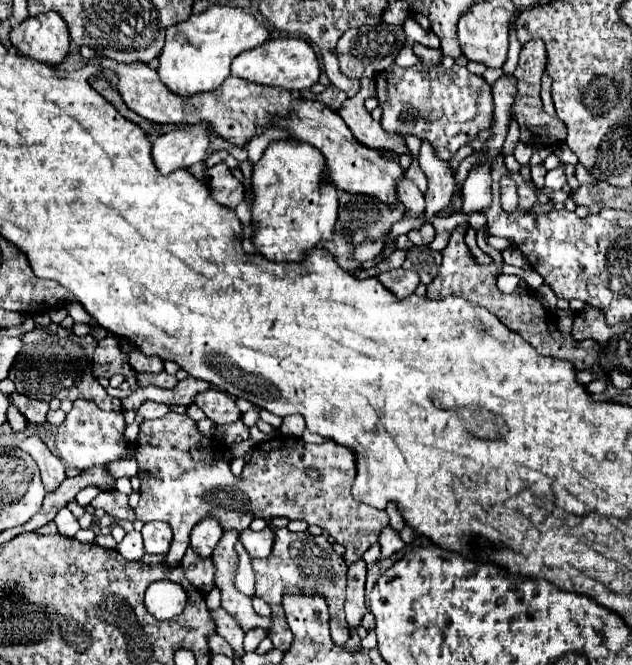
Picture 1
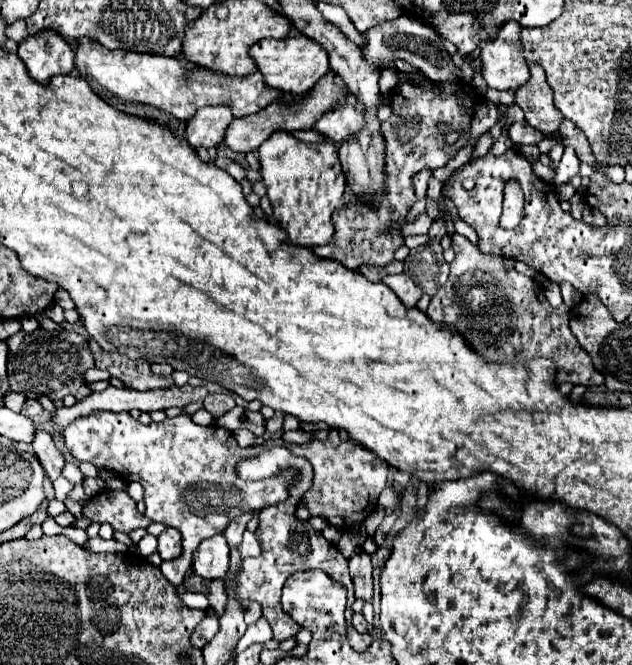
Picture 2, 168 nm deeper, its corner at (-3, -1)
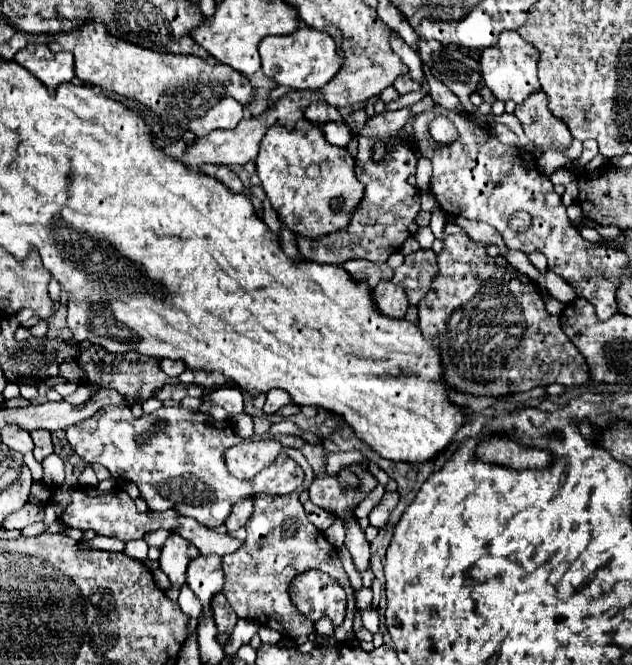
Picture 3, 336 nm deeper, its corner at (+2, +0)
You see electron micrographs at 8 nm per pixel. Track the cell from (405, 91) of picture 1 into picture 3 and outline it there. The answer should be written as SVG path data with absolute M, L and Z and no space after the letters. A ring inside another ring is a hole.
M424 97L422 101L410 107L374 115L366 123L366 127L360 131L358 155L356 155L356 177L364 185L360 207L352 215L348 227L336 235L322 237L316 241L300 237L298 249L310 249L310 257L306 259L314 263L336 263L336 265L342 265L350 259L368 259L372 263L386 263L390 253L398 251L400 245L418 231L414 217L420 211L420 192L416 187L408 185L408 177L414 175L416 171L416 155L412 155L412 149L408 147L408 143L400 139L400 131L412 115L432 107L434 107L434 101L430 97ZM376 141L384 143L386 155L382 161L372 159Z

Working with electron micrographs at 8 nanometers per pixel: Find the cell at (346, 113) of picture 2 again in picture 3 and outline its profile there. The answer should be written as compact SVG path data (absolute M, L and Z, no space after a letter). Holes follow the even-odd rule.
M318 101L318 103L312 103L308 109L306 109L306 119L314 125L324 125L324 123L330 123L330 121L340 121L342 115L336 107L324 103L324 101Z

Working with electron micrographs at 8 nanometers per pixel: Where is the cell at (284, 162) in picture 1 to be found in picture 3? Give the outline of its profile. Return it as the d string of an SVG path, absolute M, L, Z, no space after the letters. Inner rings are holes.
M274 125L266 131L256 157L256 173L280 223L294 235L318 239L342 231L362 197L362 185L354 175L356 159L344 147L330 145L316 125L288 131Z

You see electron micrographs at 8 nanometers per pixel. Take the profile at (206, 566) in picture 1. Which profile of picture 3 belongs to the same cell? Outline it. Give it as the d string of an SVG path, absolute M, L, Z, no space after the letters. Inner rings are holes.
M216 595L216 599L212 599L212 615L214 615L216 629L220 633L230 633L238 619L236 613L232 611L230 603L224 599L224 595Z

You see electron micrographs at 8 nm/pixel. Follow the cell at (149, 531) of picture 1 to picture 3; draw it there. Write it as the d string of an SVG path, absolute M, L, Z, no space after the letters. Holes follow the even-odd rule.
M170 535L160 551L162 551L162 555L158 559L160 569L172 581L172 587L168 589L166 595L172 601L176 601L178 589L186 581L186 567L196 555L200 555L200 551L196 551L196 547L192 547L192 543L188 543L188 539L180 539L180 535Z

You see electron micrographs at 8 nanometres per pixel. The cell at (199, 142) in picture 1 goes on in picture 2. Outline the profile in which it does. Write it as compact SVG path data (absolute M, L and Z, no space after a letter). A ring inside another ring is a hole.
M225 104L219 106L205 106L201 108L187 126L187 142L197 148L213 148L223 142L227 126L233 122L231 108Z

